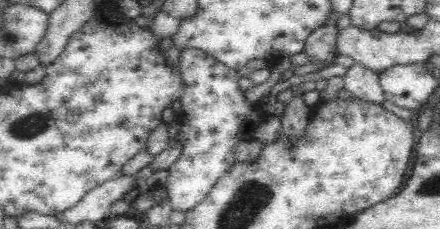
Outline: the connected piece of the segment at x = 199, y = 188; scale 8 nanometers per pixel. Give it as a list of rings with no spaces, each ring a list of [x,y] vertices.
[[[200,49],[182,50],[179,69],[183,84],[182,95],[178,99],[182,105],[182,116],[178,120],[178,133],[168,139],[168,146],[174,142],[182,144],[178,159],[168,171],[168,181],[160,186],[164,199],[170,202],[172,211],[186,213],[228,175],[230,167],[238,162],[236,147],[242,141],[252,141],[259,127],[270,116],[264,103],[248,104],[244,91],[239,88],[237,71],[215,61]]]

